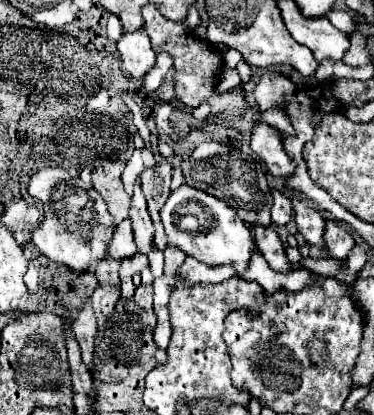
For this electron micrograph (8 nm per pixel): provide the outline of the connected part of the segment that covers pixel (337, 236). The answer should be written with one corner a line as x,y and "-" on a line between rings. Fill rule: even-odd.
327,222
327,228
325,228
325,244
327,244
327,250
329,250
329,256
333,258
347,258
349,252
353,250
355,246
355,238
349,230
333,224
333,222

